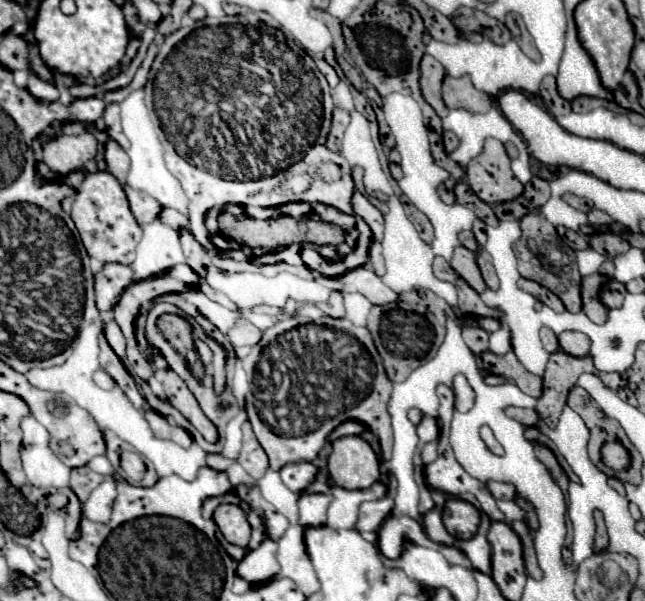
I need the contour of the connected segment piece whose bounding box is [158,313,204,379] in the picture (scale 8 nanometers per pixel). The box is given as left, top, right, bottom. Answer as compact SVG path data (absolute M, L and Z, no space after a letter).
M166 313L158 319L158 329L174 345L174 349L186 359L186 363L188 363L190 371L194 373L194 377L200 379L204 375L204 363L200 361L200 355L196 353L196 347L194 347L192 325L180 315Z

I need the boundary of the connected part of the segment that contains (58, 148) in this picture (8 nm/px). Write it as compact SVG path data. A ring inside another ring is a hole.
M90 131L80 135L58 135L44 145L44 163L62 175L68 175L94 159L96 145L98 141Z

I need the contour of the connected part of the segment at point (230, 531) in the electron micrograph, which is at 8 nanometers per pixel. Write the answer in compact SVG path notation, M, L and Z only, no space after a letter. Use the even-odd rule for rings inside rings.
M222 503L214 511L214 521L224 533L224 537L240 547L246 547L250 541L250 525L246 521L246 513L232 503Z

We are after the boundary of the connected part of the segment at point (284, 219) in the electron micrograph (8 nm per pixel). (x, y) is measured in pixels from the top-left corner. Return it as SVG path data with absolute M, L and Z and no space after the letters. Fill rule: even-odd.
M222 213L218 217L218 225L228 239L236 239L246 247L278 249L306 241L302 223L290 215L280 215L278 219L264 219L264 221L252 217L236 221L234 215Z

